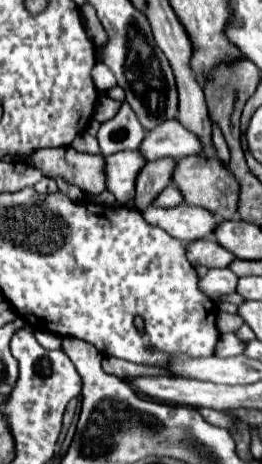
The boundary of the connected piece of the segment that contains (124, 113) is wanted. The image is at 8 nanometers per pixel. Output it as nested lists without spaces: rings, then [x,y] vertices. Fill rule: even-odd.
[[[125,101],[121,103],[121,109],[113,119],[101,123],[97,133],[97,141],[103,155],[113,155],[125,149],[135,151],[143,141],[143,137],[145,137],[143,127],[135,119],[135,113]]]

